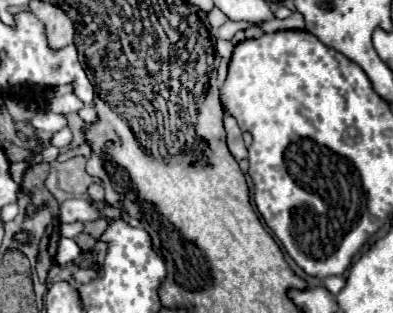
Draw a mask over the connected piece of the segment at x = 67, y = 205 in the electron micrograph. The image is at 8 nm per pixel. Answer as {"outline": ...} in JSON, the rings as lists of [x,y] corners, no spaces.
{"outline":[[[70,198],[64,200],[60,204],[60,222],[62,224],[70,224],[70,222],[84,222],[84,220],[96,220],[98,216],[106,216],[110,220],[120,218],[122,214],[106,204],[100,204],[100,208],[96,204],[88,204],[86,198]]]}

